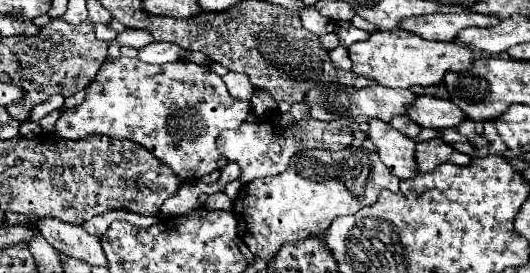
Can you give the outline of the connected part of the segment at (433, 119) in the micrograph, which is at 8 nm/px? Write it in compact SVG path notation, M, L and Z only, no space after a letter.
M421 95L407 107L407 117L411 117L415 123L421 127L431 127L431 129L441 129L441 127L455 127L463 119L463 111L455 107L449 99L437 99L431 95Z

